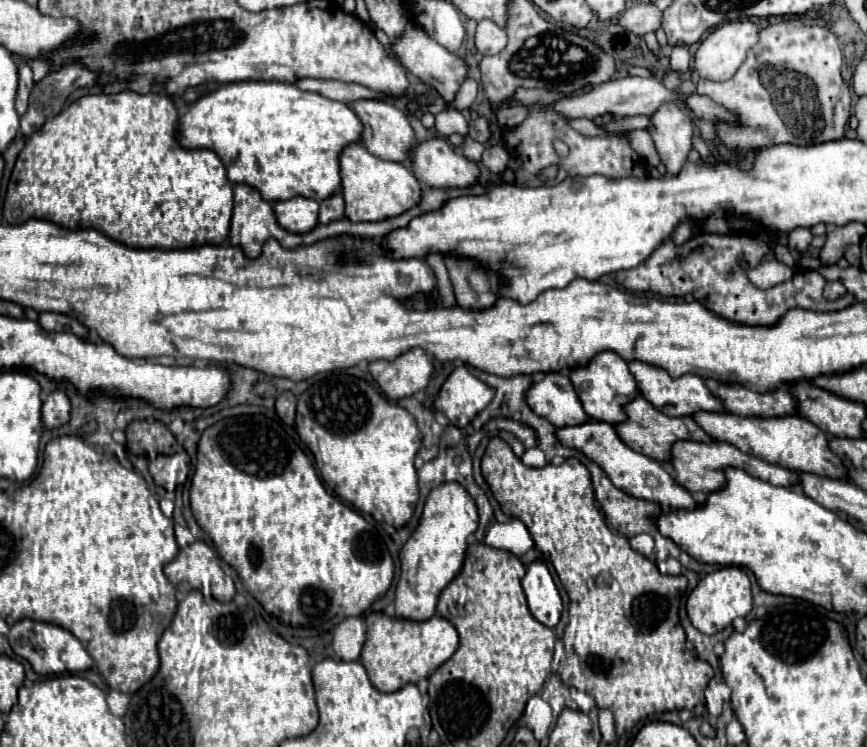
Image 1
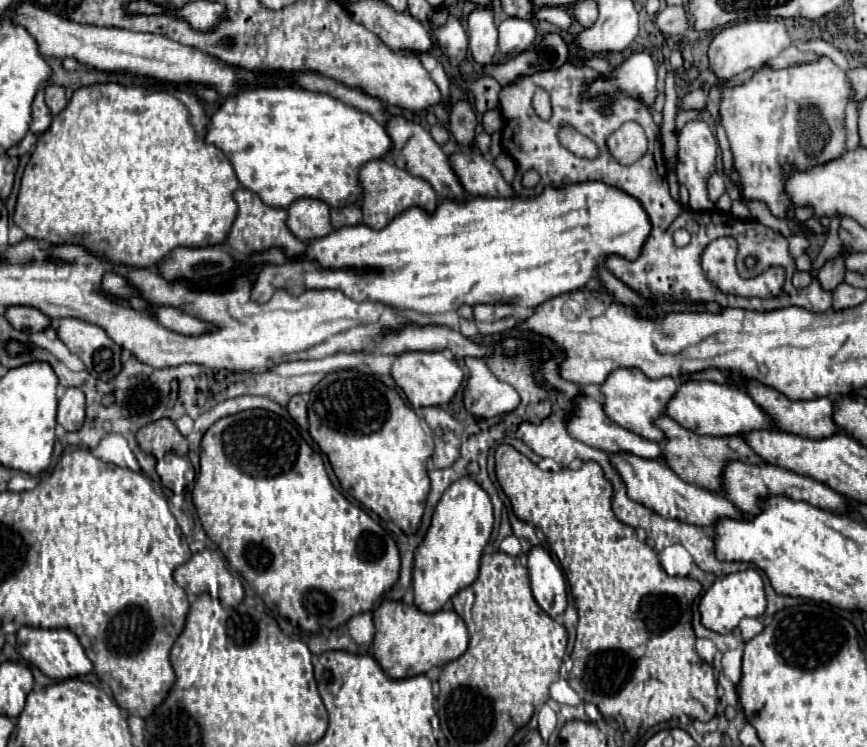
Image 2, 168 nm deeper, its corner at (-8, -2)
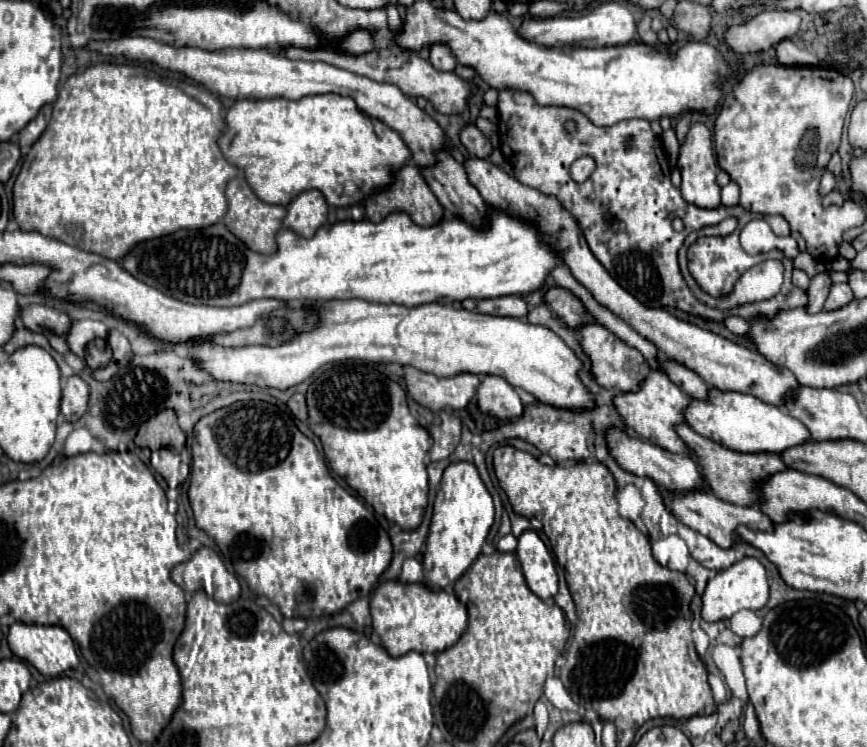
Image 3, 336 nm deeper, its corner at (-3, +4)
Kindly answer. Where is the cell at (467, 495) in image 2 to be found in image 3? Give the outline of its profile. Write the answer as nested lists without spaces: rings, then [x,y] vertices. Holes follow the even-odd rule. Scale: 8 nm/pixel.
[[[466,461],[448,465],[440,483],[440,491],[436,493],[432,523],[422,555],[422,569],[426,569],[424,585],[428,585],[428,589],[446,589],[456,579],[460,579],[478,557],[492,523],[494,503],[476,467]]]

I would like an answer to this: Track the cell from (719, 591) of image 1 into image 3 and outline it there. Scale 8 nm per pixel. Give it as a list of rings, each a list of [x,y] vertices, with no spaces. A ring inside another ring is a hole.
[[[744,557],[744,561],[738,561],[730,565],[728,569],[718,571],[706,585],[702,595],[702,617],[708,623],[716,623],[722,619],[730,619],[740,609],[758,611],[768,601],[768,575],[766,569],[760,565],[754,557]]]

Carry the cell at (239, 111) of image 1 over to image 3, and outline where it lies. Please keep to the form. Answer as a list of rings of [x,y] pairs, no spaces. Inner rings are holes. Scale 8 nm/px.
[[[334,93],[308,95],[300,101],[238,99],[226,115],[228,133],[218,141],[224,157],[244,171],[248,185],[264,203],[288,205],[308,189],[320,189],[328,205],[350,205],[342,197],[344,181],[354,181],[368,197],[392,181],[390,169],[400,169],[410,151],[396,131],[360,111],[350,97]]]

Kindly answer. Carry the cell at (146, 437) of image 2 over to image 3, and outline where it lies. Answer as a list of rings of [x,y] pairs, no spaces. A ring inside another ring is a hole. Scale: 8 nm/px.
[[[164,409],[162,413],[150,417],[144,425],[140,425],[134,443],[138,447],[148,447],[150,451],[172,447],[176,449],[176,453],[180,453],[186,445],[186,435],[184,431],[180,433],[176,413],[172,409]]]

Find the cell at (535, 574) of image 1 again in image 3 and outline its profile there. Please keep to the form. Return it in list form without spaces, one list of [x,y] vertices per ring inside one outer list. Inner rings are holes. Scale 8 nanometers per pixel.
[[[524,531],[520,535],[516,557],[532,593],[550,601],[558,593],[558,575],[550,551],[534,531]]]

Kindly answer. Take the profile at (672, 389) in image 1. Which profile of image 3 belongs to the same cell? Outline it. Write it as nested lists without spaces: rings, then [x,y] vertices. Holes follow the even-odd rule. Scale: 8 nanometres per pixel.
[[[708,389],[708,397],[704,401],[696,397],[688,397],[688,407],[684,409],[684,421],[696,433],[742,453],[782,453],[788,447],[806,443],[810,439],[808,429],[790,417],[784,407],[764,403],[748,393],[738,391],[722,391],[722,389]]]

